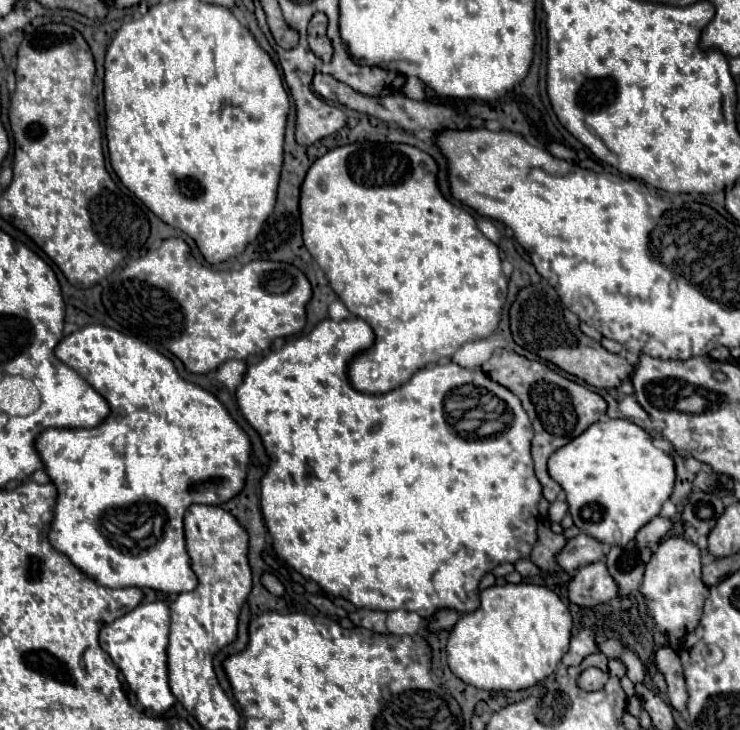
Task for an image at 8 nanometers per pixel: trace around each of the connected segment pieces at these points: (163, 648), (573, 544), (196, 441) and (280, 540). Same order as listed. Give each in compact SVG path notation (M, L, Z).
M163 601L137 605L133 611L115 619L99 631L99 645L107 651L113 663L125 675L129 689L137 695L145 709L165 713L175 697L167 679L167 637L169 637L169 607Z
M579 533L573 539L567 539L565 547L557 553L557 565L565 571L575 571L577 567L589 565L593 561L599 561L603 557L603 545L595 541L593 537Z
M87 325L63 337L55 355L109 401L111 413L93 429L45 429L35 439L45 471L57 487L49 543L103 587L149 587L161 593L193 591L197 577L185 551L183 513L191 503L221 505L243 489L251 451L249 437L217 397L181 379L165 355L133 335L103 325Z
M359 317L343 321L323 319L313 327L311 333L287 341L281 349L271 351L261 361L247 365L243 383L237 389L237 405L249 425L261 435L265 453L269 455L267 473L261 479L261 513L265 527L273 539L273 551L287 567L313 579L331 597L343 597L361 609L379 611L415 611L423 619L431 619L437 609L451 607L459 613L469 613L479 605L477 585L481 577L499 563L515 563L517 559L529 557L537 541L537 503L541 499L541 485L533 473L531 461L531 439L533 427L521 401L503 385L491 381L483 371L469 371L457 363L435 365L419 369L405 385L385 395L365 395L355 391L347 379L347 365L359 352L369 348L374 341L373 329Z

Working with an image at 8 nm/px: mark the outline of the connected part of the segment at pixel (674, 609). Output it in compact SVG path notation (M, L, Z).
M683 537L663 539L645 567L641 593L645 595L645 605L653 615L657 629L665 633L671 645L677 649L683 637L697 627L703 601L709 595L709 589L701 581L701 555L697 545Z

